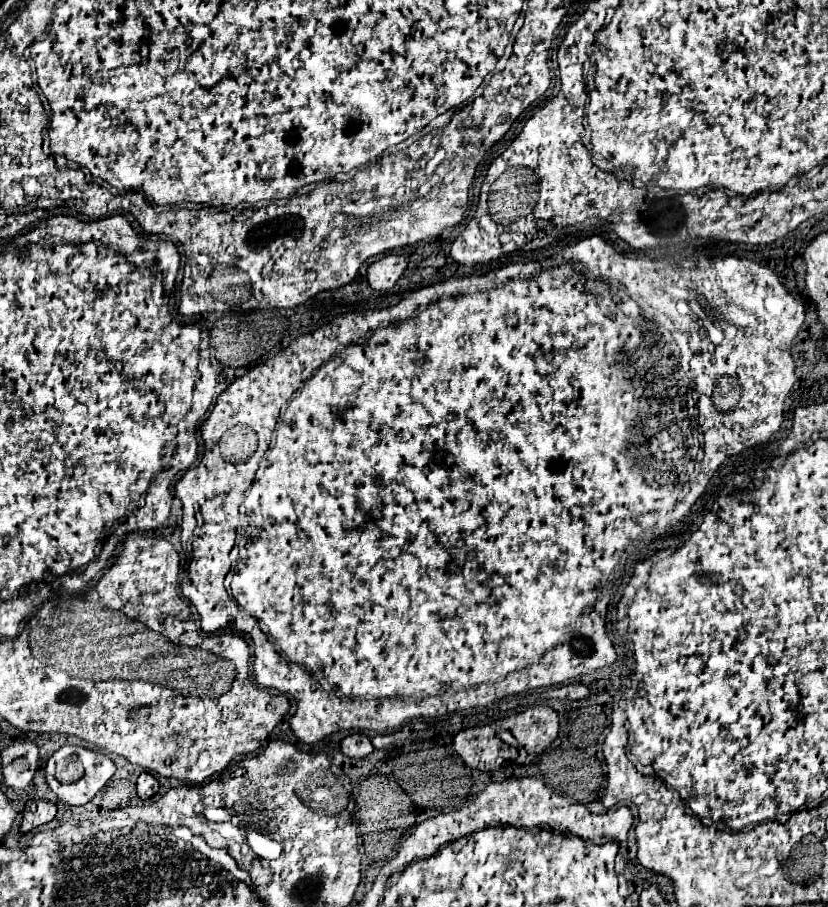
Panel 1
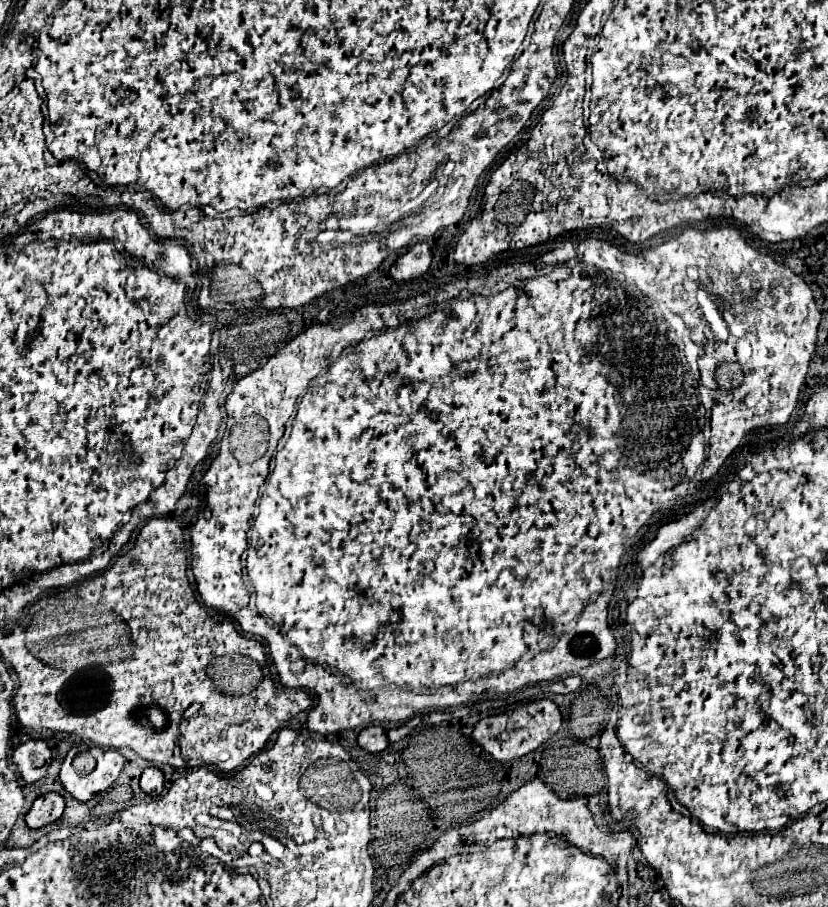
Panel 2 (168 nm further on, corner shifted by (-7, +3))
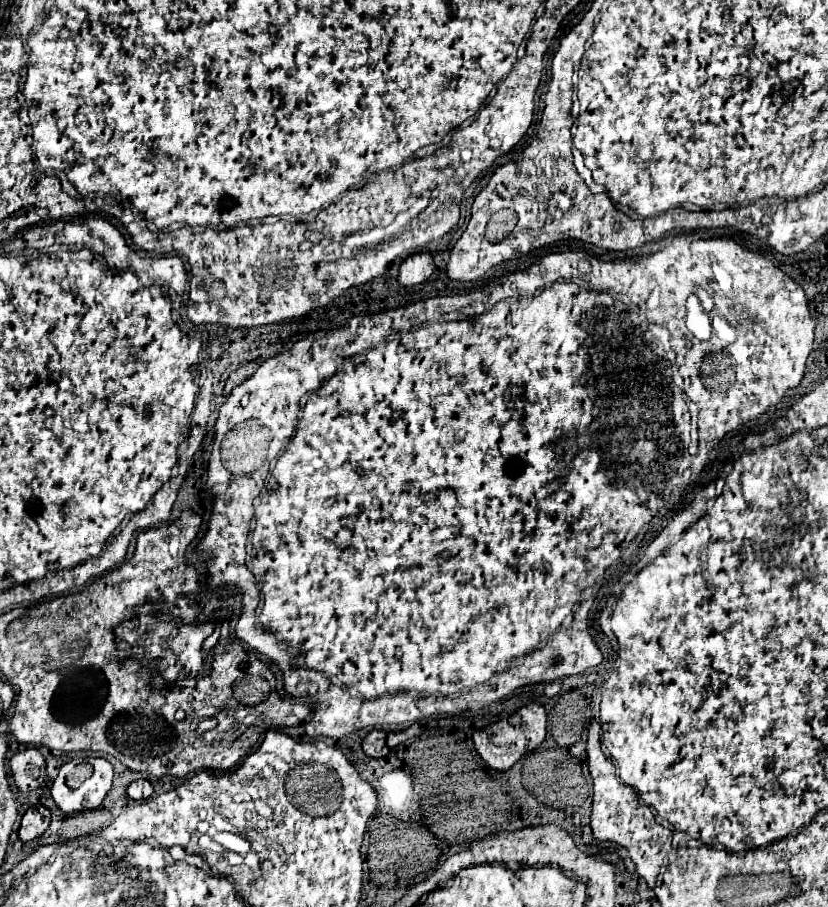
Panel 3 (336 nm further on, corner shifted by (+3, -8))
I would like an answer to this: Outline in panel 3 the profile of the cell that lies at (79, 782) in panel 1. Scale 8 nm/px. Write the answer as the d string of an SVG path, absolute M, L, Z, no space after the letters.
M96 756L72 758L70 762L62 764L60 774L56 776L50 792L52 792L56 806L66 814L80 812L80 810L92 810L92 808L98 808L104 796L108 794L112 786L112 776L114 776L114 768L106 758L96 758Z

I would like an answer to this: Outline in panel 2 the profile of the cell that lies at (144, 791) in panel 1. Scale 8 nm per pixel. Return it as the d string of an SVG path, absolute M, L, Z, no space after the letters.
M156 767L144 769L144 773L140 777L140 787L142 787L144 793L148 793L152 797L160 795L160 791L164 789L164 775L162 775L162 771L156 769Z

